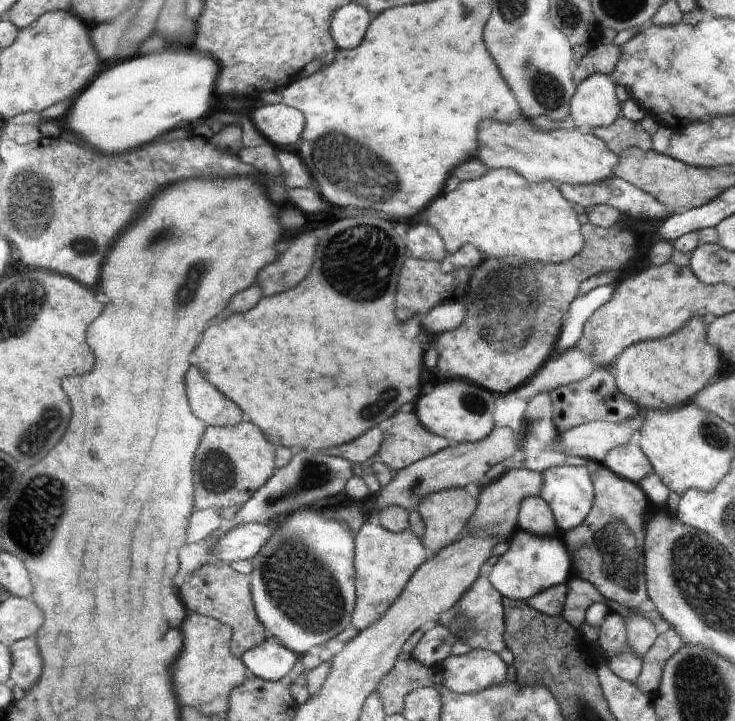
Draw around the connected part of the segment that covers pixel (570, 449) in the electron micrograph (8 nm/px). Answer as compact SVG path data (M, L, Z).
M636 415L626 422L592 421L580 424L558 433L556 448L568 456L585 457L602 464L614 448L634 441L644 420L644 416Z

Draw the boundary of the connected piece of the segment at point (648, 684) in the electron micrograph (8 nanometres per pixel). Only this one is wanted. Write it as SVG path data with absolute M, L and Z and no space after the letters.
M674 628L666 630L659 634L652 648L644 656L643 671L640 672L640 678L636 679L636 686L644 694L655 695L661 679L663 678L664 664L674 656L684 646L680 636L674 632Z

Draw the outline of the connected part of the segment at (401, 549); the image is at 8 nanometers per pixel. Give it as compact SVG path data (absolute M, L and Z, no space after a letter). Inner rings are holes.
M371 519L362 525L356 534L356 596L359 603L352 617L352 627L360 632L382 619L428 558L429 550L410 529L390 532Z

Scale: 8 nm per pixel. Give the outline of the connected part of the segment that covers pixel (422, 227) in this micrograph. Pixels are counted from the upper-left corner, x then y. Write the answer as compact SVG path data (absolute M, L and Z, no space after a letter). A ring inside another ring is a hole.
M416 224L408 230L407 245L412 257L441 262L447 256L444 241L438 230L429 224Z

